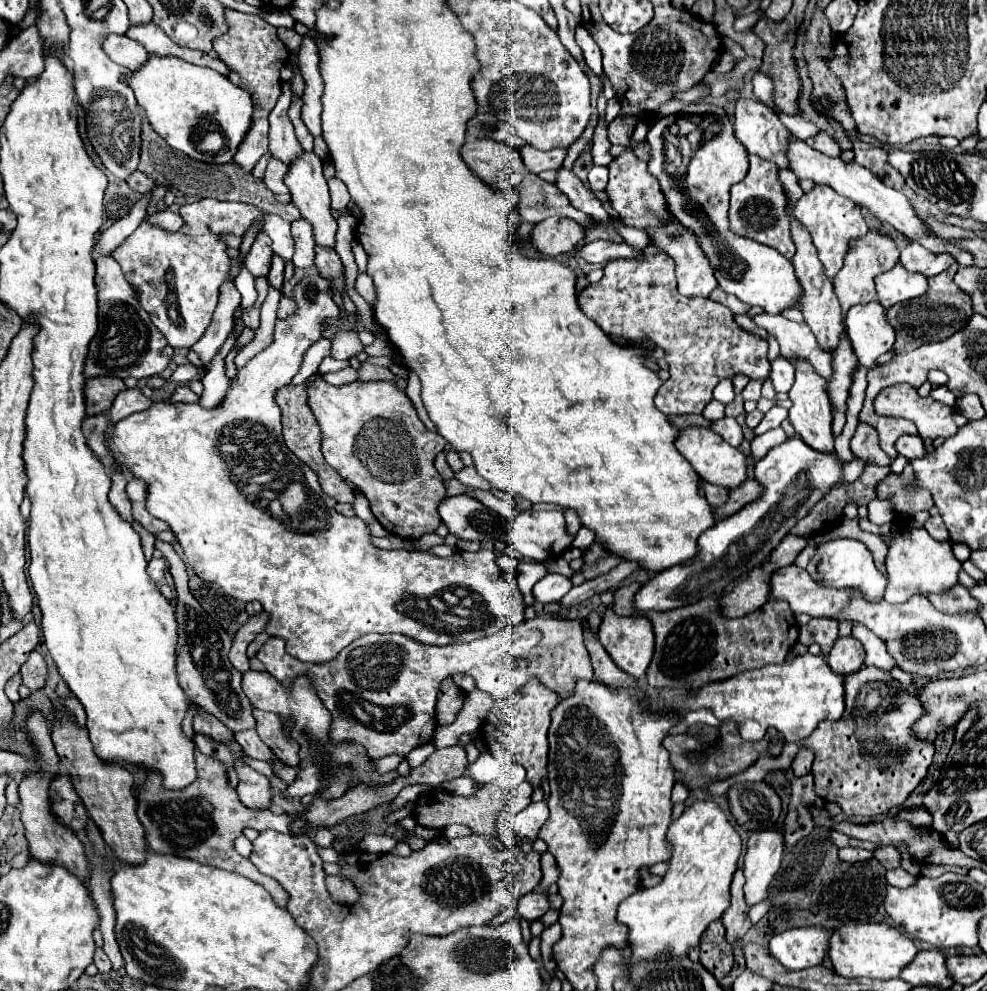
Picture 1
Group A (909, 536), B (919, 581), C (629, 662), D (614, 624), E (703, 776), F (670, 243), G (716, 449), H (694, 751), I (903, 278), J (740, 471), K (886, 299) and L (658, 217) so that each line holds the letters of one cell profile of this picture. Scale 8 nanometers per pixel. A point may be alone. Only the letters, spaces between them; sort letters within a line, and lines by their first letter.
A B
C D
E H
F
G J
I K
L

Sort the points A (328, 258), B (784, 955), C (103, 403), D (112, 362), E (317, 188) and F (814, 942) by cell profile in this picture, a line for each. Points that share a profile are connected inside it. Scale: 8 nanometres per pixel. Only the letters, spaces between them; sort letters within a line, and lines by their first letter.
A
B F
C
D
E

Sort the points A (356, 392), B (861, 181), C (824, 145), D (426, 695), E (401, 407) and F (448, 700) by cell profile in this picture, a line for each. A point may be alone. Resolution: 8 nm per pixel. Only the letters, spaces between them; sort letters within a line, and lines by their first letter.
A E
B
C
D
F

